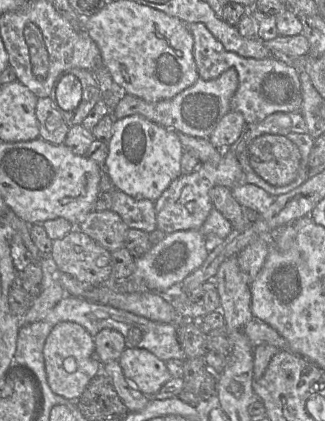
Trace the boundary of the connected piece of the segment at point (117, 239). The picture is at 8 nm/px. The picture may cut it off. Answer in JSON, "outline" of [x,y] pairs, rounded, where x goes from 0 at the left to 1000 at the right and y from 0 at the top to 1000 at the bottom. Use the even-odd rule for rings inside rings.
{"outline":[[[286,499],[246,527],[237,544],[348,601],[382,587],[382,570],[397,539],[345,499]]]}

